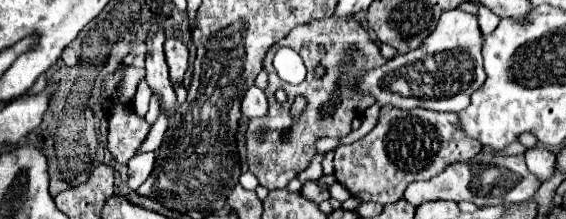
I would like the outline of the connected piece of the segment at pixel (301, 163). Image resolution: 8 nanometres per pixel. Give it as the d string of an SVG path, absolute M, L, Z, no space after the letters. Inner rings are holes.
M356 18L312 20L308 24L294 28L286 38L276 42L276 46L272 46L264 58L264 68L270 74L270 82L266 88L266 96L268 96L268 104L270 104L268 114L264 118L252 118L248 122L248 128L246 128L246 160L248 160L250 172L258 178L258 182L262 186L266 186L268 190L286 188L286 184L298 172L308 168L310 160L316 154L316 150L314 150L316 138L320 138L320 136L334 136L334 138L346 136L350 132L350 124L352 124L356 112L364 110L368 104L374 102L372 98L362 98L362 96L352 92L350 74L370 70L374 66L380 66L382 62L386 62L386 60L380 56L376 40L372 40L372 36L358 24ZM280 46L288 46L302 56L302 60L308 68L308 76L302 84L292 86L292 84L286 84L278 78L278 74L272 66L272 58L276 54L276 48L280 48ZM316 66L326 68L324 78L312 76ZM278 88L286 90L286 94L288 94L288 100L282 104L274 98L274 92ZM294 96L308 98L308 106L302 112L302 118L298 122L294 122L292 116L288 114L290 102L294 100ZM260 126L266 128L264 142L256 142L256 128L260 128Z

